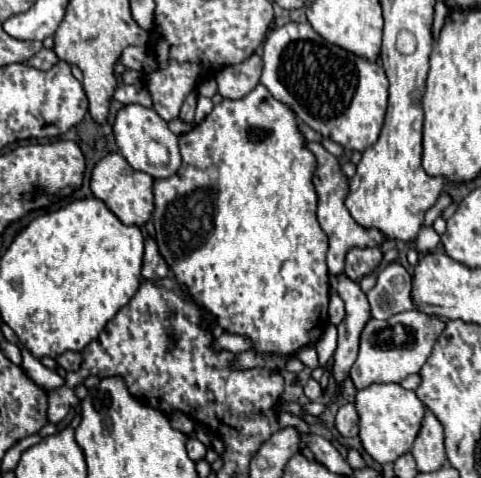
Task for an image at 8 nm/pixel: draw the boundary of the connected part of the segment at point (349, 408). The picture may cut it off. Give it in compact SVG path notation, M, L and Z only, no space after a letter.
M347 402L339 408L335 426L341 432L341 436L347 436L347 438L355 438L359 434L359 414L353 402Z

